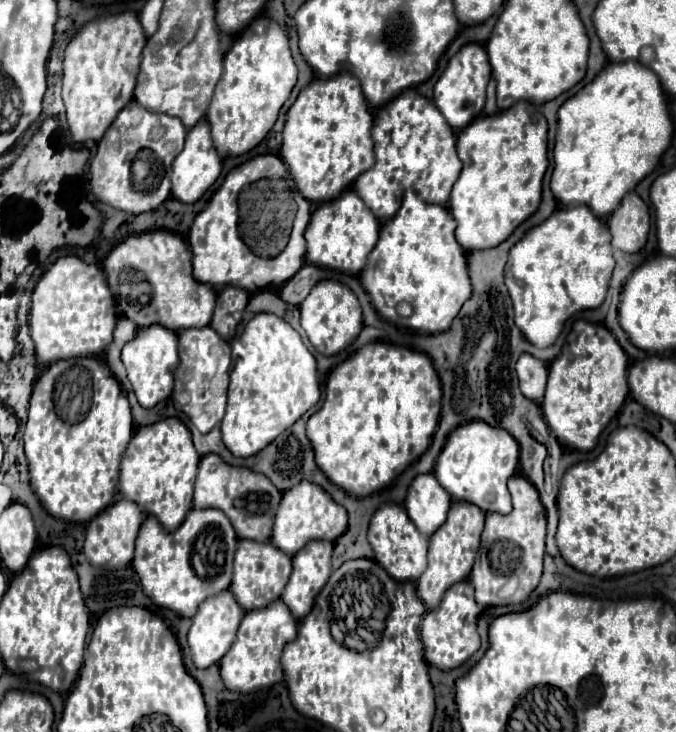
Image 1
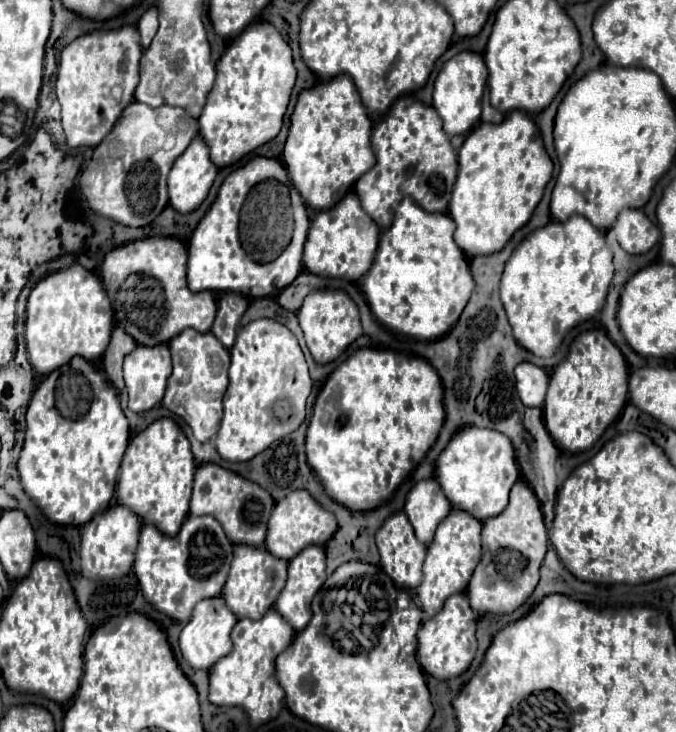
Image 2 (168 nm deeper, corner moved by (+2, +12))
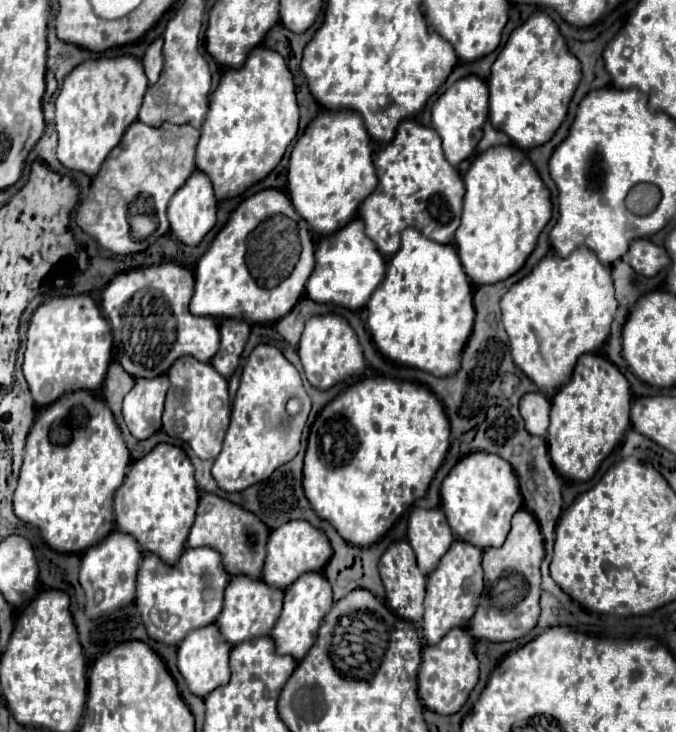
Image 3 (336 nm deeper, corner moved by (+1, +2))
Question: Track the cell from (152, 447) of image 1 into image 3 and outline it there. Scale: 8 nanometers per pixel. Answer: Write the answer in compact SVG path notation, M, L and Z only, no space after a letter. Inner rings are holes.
M158 444L148 456L130 464L124 484L114 496L116 526L120 532L134 536L142 550L174 566L184 552L198 500L200 490L194 480L194 466L184 450L172 444Z

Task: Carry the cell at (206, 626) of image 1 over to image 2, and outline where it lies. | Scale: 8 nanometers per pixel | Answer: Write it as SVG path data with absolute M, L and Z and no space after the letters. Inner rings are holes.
M221 596L215 598L205 598L193 608L191 620L185 624L179 636L179 646L183 652L183 658L191 668L205 668L211 670L211 666L221 658L231 652L231 632L233 626L237 624L237 618L233 612L229 612L225 600Z

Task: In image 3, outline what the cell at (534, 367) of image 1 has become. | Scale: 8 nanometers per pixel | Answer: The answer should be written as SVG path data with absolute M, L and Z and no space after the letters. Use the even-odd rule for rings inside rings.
M540 392L526 394L526 398L522 398L520 402L520 416L524 418L526 430L532 436L542 436L542 438L546 436L548 412L550 412L550 400Z

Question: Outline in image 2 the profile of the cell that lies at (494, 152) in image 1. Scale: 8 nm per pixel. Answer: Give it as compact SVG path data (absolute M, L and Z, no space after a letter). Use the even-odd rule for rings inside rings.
M521 110L509 112L499 124L491 122L477 124L467 134L463 146L459 148L459 170L447 210L457 224L455 230L457 246L463 252L467 252L469 258L485 252L497 252L497 248L503 248L507 240L513 236L513 232L519 230L523 224L527 224L527 220L531 218L535 206L543 196L545 184L551 178L551 172L553 172L553 162L545 150L543 136L527 112Z

